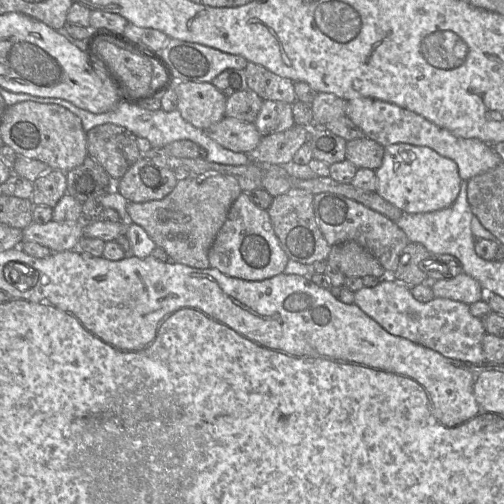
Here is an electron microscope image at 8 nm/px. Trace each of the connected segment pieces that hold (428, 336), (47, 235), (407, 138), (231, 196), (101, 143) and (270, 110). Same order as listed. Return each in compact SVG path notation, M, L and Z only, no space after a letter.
M392 276L383 278L375 287L356 291L354 303L392 335L406 338L448 358L465 363L484 363L486 330L482 319L473 316L466 303L437 297L422 303L413 297L408 285Z
M80 221L56 222L45 224L31 223L23 229L23 241L37 242L52 252L72 250L83 237L85 223Z
M369 97L355 98L348 100L346 116L362 130L364 137L376 141L383 147L396 143L430 147L441 156L453 160L458 166L460 178L467 182L502 162L491 145L476 138L455 136L423 116L394 103Z
M190 176L178 181L172 192L160 200L128 201L126 222L141 226L174 262L199 269L209 268L209 250L226 221L231 205L241 193L238 181L231 176Z
M111 123L87 131L87 154L116 182L141 157L137 137L128 129Z
M264 100L254 124L262 137L290 129L296 124L293 116L293 104Z

